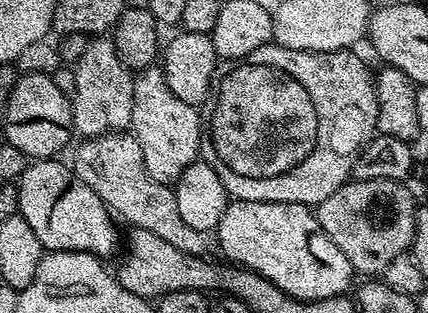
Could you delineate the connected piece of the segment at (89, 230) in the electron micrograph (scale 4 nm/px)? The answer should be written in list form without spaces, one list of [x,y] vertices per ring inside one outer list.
[[[60,159],[33,160],[18,178],[16,190],[20,204],[19,216],[30,223],[45,250],[82,251],[108,259],[119,245],[121,248],[122,233],[116,230],[112,222],[113,214],[107,205]]]

